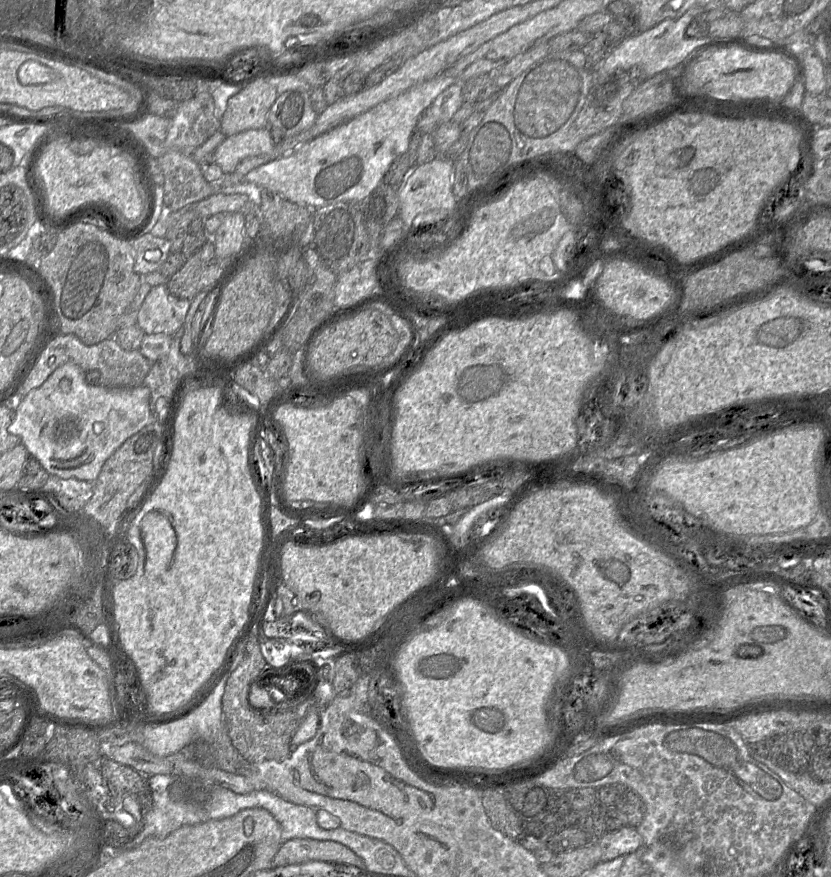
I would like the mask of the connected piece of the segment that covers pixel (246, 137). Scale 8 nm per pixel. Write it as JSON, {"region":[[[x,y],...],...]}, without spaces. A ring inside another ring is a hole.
{"region":[[[268,128],[251,129],[227,136],[213,152],[214,160],[225,174],[231,174],[244,158],[270,154],[274,149]]]}

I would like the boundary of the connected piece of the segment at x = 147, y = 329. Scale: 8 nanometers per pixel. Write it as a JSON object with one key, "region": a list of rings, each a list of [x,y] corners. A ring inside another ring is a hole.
{"region":[[[165,284],[153,286],[137,312],[137,325],[145,334],[172,336],[183,326],[190,302],[173,296]]]}

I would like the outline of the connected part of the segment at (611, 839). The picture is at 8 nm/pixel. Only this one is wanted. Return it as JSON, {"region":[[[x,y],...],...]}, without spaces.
{"region":[[[632,826],[606,831],[600,838],[596,838],[596,841],[601,848],[601,861],[609,861],[627,855],[643,846],[643,837],[636,827]]]}

